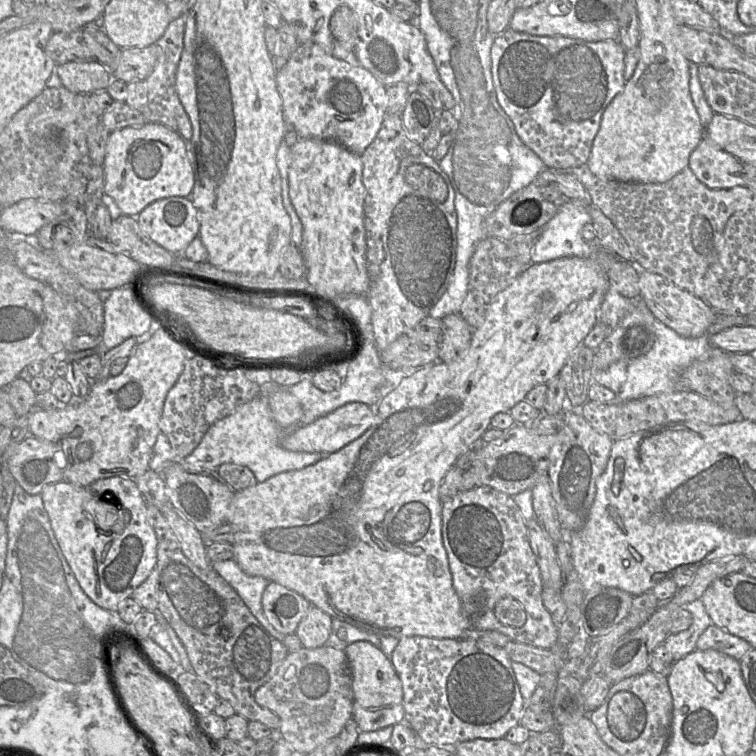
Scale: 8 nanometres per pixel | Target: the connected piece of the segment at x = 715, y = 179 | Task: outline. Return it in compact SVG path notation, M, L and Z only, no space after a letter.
M705 135L690 154L688 167L701 183L711 189L745 186L746 183L743 163Z

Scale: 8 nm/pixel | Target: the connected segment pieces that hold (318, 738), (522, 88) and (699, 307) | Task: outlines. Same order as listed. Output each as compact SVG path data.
M322 646L288 653L275 675L255 693L255 701L276 713L281 719L280 732L298 755L306 755L328 740L338 737L346 723L353 718L354 693L349 661L342 650Z
M510 28L495 36L491 47L491 71L498 103L511 119L521 141L539 156L545 165L545 169L565 170L587 163L594 138L600 128L602 115L609 103L624 89L624 58L625 51L617 40L588 42L563 36L533 36L516 32Z
M644 270L639 272L639 297L645 302L654 317L685 338L705 335L715 321L717 312L706 302L683 290L661 275Z

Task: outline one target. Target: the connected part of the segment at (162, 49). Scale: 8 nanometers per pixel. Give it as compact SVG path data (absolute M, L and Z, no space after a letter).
M185 12L168 25L163 36L156 42L158 60L154 71L145 80L127 84L128 95L125 102L139 111L147 122L164 124L177 132L186 142L189 142L193 135L191 121L176 91L176 71L184 47L187 15L188 12Z

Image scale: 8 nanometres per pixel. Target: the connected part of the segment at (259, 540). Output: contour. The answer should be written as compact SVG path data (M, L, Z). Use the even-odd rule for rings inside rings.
M562 257L555 260L551 260L543 263L531 263L525 270L503 291L496 295L496 297L486 306L485 311L485 320L483 324L477 329L473 330L470 346L466 354L452 363L443 363L436 361L426 368L423 368L415 373L409 374L404 377L399 385L388 392L378 403L378 412L375 418L375 423L366 430L360 437L350 442L340 450L331 453L325 459L320 460L319 462L309 465L300 470L291 470L287 472L282 472L277 475L272 476L264 482L257 482L256 485L248 487L244 490L237 491L234 494L230 508L228 510L228 520L227 522L233 525L235 529L234 542L232 543L234 548L234 558L240 568L246 574L250 576L259 576L267 579L268 581L276 582L282 586L297 592L306 598L312 606L315 606L325 613L327 613L332 618L339 619L344 621L356 628L361 630L377 634L378 636L391 636L397 639L407 638L411 636L421 636L435 639L459 639L464 630L470 628L466 618L462 613L462 607L460 600L453 588L452 575L449 569L448 558L446 550L444 549L442 542L442 533L441 533L441 524L442 524L442 508L441 501L439 497L439 488L442 483L442 480L449 469L455 464L456 460L461 456L466 449L472 446L474 443L481 441L482 435L485 431L490 428L490 420L492 417L499 412L509 412L517 403L525 400L527 393L539 384L546 384L554 377L558 376L566 363L569 356L581 345L585 337L592 330L594 325L599 320L599 310L603 302L605 293L607 292L610 286L608 277L603 269L598 265L598 263L591 258L580 258L580 257Z

